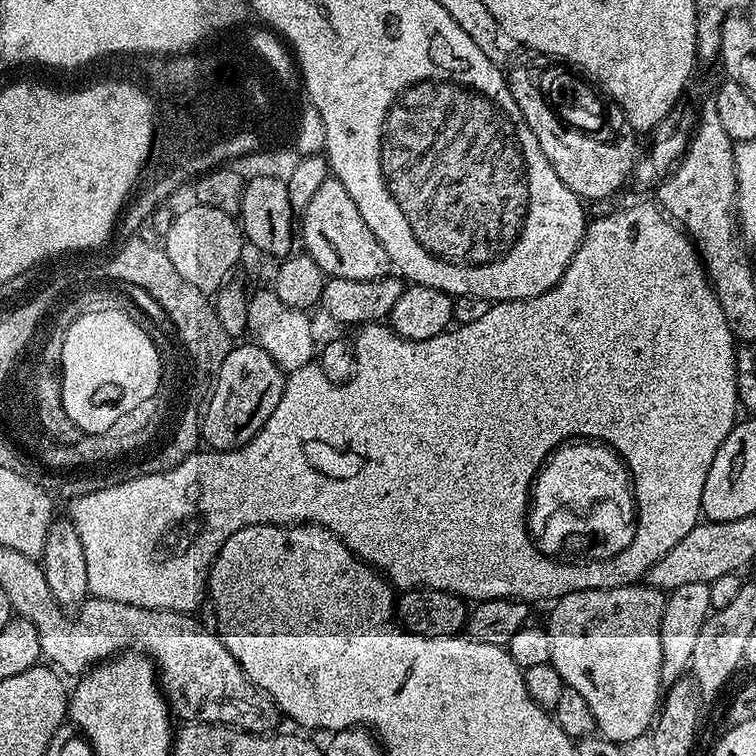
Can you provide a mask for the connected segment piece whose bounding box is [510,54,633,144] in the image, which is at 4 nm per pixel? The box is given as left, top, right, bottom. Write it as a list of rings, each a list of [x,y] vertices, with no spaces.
[[[532,54],[526,62],[511,65],[511,72],[524,72],[528,80],[532,80],[532,88],[540,92],[540,100],[544,100],[544,108],[552,112],[552,120],[564,128],[564,132],[576,132],[576,136],[588,136],[588,140],[596,140],[596,144],[616,144],[620,136],[628,136],[633,132],[624,111],[616,105],[614,98],[604,93],[577,66],[569,60],[562,60],[555,54]]]

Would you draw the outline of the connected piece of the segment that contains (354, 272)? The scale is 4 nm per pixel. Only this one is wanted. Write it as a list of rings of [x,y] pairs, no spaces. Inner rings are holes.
[[[330,178],[318,186],[314,198],[310,198],[310,206],[302,209],[304,216],[303,251],[318,262],[325,277],[354,278],[355,280],[377,280],[380,276],[389,275],[388,255],[374,238],[374,230],[366,226],[362,214],[358,214],[358,206],[354,206],[354,198],[346,194],[346,186],[335,178]]]

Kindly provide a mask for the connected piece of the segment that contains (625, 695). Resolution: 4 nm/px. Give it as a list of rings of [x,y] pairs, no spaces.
[[[637,582],[634,584],[623,584],[620,588],[591,588],[581,592],[571,592],[559,597],[551,605],[552,613],[548,616],[546,627],[550,638],[550,662],[554,670],[564,679],[564,683],[570,690],[578,690],[582,694],[582,699],[590,705],[590,714],[594,714],[596,732],[603,736],[605,740],[614,742],[621,746],[628,746],[631,740],[636,740],[640,735],[647,733],[651,729],[662,704],[662,638],[660,637],[660,627],[662,626],[662,614],[664,613],[665,593],[656,588],[648,587],[647,583]]]

